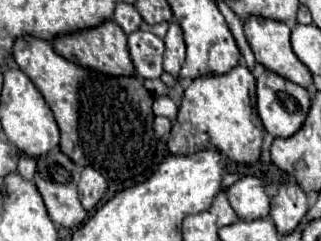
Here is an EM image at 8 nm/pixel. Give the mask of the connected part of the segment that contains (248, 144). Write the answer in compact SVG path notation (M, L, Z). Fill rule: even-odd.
M243 64L221 76L195 78L183 94L177 120L169 134L169 150L173 154L217 150L237 164L259 162L265 130L255 116L255 98L255 78Z

